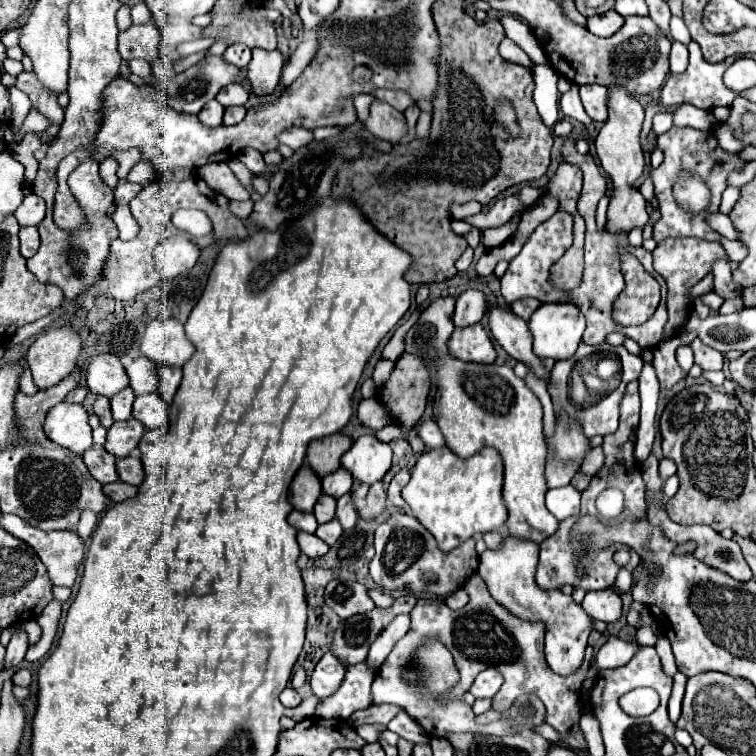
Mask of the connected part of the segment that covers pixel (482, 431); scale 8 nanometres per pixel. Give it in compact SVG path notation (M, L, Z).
M438 298L434 300L416 320L416 324L406 334L406 344L418 350L420 354L428 354L436 360L436 386L438 386L438 416L436 424L440 426L446 446L460 458L468 458L476 454L484 446L492 446L500 452L504 460L504 502L508 506L508 534L516 538L526 538L532 542L544 542L552 536L558 528L556 516L546 508L544 494L546 494L546 480L544 480L544 462L546 462L546 442L542 434L542 404L536 394L526 386L522 378L514 374L508 364L472 364L456 360L448 352L448 338L454 332L454 298Z

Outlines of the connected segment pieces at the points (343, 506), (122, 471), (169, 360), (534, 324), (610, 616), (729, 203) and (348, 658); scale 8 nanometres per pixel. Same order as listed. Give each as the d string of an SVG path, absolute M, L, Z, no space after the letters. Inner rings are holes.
M344 494L338 498L338 510L336 510L336 518L340 520L342 528L348 530L348 528L354 528L356 520L358 520L358 510L352 502L352 494Z
M126 456L124 460L116 460L116 468L118 468L118 476L122 482L140 486L144 480L144 468L140 458L134 456Z
M154 318L146 326L140 350L158 364L184 366L194 354L194 344L186 338L184 326L176 318Z
M570 302L542 304L528 320L528 328L534 338L534 354L540 358L554 358L554 360L570 358L576 352L578 344L582 342L584 326L586 326L584 316L574 304L570 304Z
M608 588L608 590L600 590L600 592L588 592L582 600L582 608L594 620L616 622L622 614L622 600L612 588Z
M728 186L726 190L724 190L724 194L722 194L722 204L720 204L720 212L722 214L730 214L732 212L732 208L734 208L734 204L738 202L738 198L742 196L741 188Z
M376 588L376 590L370 590L370 598L374 600L374 604L378 606L390 606L390 608L374 608L370 612L364 612L364 614L356 614L356 616L350 616L348 620L342 620L334 632L334 640L332 640L332 648L330 652L336 654L338 660L346 662L348 666L352 664L360 664L360 660L364 660L368 656L368 650L370 650L370 644L376 640L376 636L388 626L388 622L398 616L398 614L408 614L412 612L412 608L416 606L418 598L414 594L404 594L400 598L392 598L392 594L384 592L382 588ZM394 604L394 606L392 606Z

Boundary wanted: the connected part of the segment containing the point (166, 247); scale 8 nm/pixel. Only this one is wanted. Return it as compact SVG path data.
M184 234L164 238L154 252L154 264L164 278L176 278L184 270L190 270L200 256L198 246Z

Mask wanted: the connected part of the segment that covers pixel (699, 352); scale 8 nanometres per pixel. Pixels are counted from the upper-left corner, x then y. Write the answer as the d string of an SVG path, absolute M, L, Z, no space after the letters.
M700 338L692 340L692 350L694 350L694 360L696 364L702 368L702 370L722 370L722 364L724 364L724 356L714 350L714 348L708 348Z

